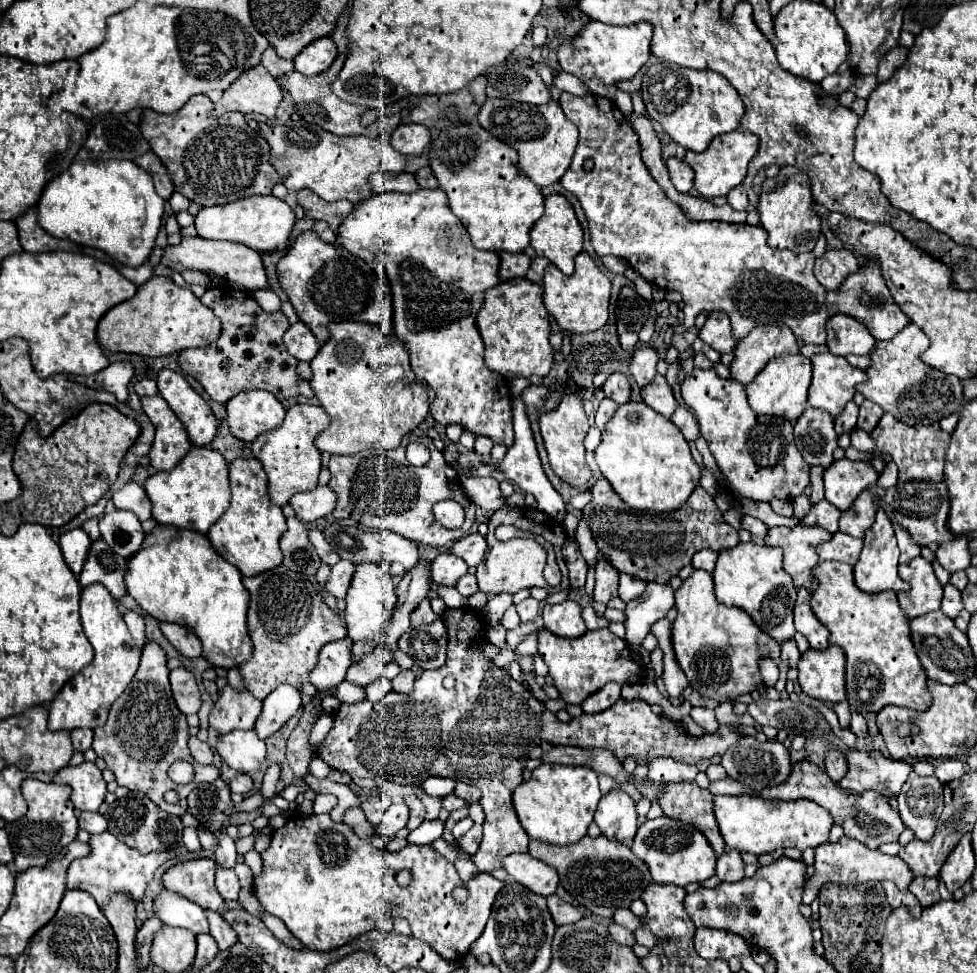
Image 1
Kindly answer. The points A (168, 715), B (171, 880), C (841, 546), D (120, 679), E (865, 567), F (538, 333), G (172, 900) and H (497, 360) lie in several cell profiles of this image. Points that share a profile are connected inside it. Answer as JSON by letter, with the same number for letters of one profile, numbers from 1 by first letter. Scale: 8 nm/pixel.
{"A":1,"B":2,"C":3,"D":4,"E":5,"F":6,"G":7,"H":6}

